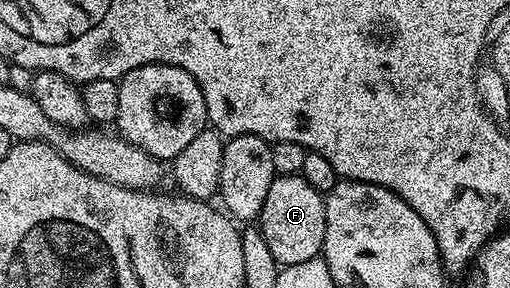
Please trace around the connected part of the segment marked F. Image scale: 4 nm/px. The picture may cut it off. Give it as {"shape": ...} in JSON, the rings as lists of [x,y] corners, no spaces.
{"shape":[[[281,174],[270,184],[270,192],[266,192],[266,204],[262,204],[258,229],[262,236],[266,236],[266,244],[282,268],[321,257],[326,236],[324,200],[325,195],[310,188],[308,181],[298,174]]]}

